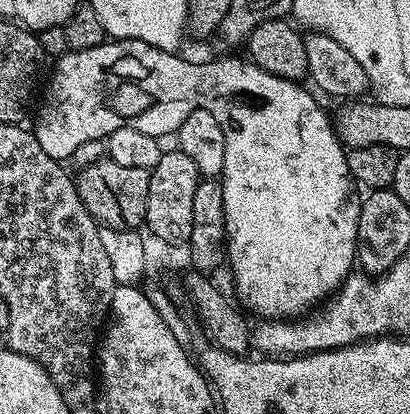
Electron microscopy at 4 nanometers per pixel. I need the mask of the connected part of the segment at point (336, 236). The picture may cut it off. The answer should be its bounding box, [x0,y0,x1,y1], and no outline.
[35,38,361,320]

